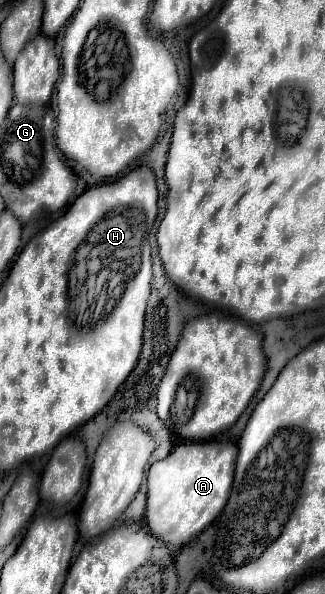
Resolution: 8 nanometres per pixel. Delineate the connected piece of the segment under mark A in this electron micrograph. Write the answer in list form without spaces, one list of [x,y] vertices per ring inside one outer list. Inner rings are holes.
[[[190,442],[178,444],[164,460],[154,462],[148,472],[148,496],[146,496],[146,524],[154,536],[164,540],[172,550],[182,548],[188,544],[196,534],[200,534],[212,520],[222,512],[226,500],[230,496],[232,480],[234,480],[234,466],[236,466],[238,446],[232,442]]]

